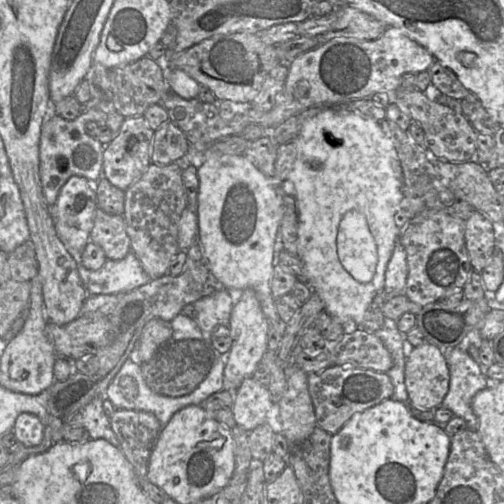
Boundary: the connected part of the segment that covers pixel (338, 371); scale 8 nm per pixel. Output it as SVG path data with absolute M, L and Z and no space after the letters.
M333 365L320 372L308 373L307 380L317 426L331 435L336 434L355 413L392 398L394 393L389 376L370 369Z

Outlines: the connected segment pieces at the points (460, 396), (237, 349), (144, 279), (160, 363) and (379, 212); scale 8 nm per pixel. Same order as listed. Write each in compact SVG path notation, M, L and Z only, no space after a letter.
M461 347L444 352L449 374L449 390L439 407L461 417L467 429L478 431L479 421L472 409L472 400L477 392L489 386L488 378L482 374L480 365Z
M248 288L237 293L236 303L230 318L232 346L224 367L224 389L236 391L242 381L251 376L268 350L268 321L263 314L256 293Z
M130 251L123 259L107 259L104 265L89 272L88 295L123 294L150 281L138 258Z
M202 340L170 341L147 362L140 365L148 386L156 393L178 397L191 393L205 379L214 361L211 347Z
M323 108L315 116L303 123L299 134L292 142L294 142L296 147L296 159L291 171L287 175L287 180L290 180L295 188L294 198L296 200L298 216L297 257L304 265L305 275L311 284L313 292L323 301L325 311L343 324L345 333L352 333L357 329L361 329L361 323L367 309L374 297L384 289L387 266L395 245L400 240L403 232L403 228L399 228L395 223L396 206L391 206L392 194L400 195L404 185L402 166L394 147L394 142L384 133L380 122L349 109Z

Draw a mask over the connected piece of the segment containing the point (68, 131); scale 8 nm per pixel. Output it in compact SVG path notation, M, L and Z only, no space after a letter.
M83 106L83 112L75 120L69 121L63 119L52 112L42 125L39 142L39 170L43 194L49 206L56 202L61 188L70 177L80 176L86 178L88 181L97 181L103 176L103 154L106 145L103 145L97 139L87 134L86 124L88 122L106 122L106 113L97 107L84 109Z

